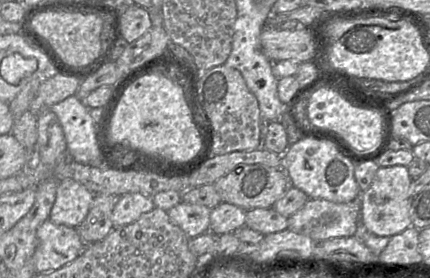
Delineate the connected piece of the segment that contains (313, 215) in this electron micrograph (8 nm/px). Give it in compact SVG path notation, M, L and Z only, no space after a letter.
M360 197L348 203L310 199L291 217L288 229L313 241L353 236L358 229Z

